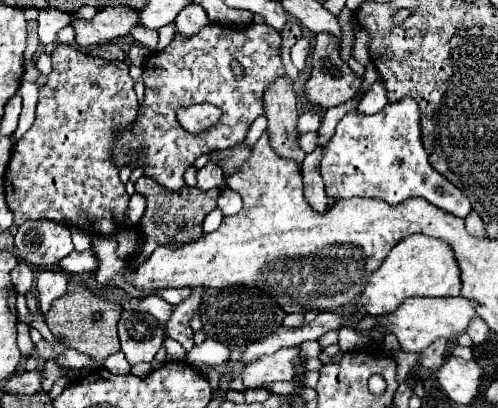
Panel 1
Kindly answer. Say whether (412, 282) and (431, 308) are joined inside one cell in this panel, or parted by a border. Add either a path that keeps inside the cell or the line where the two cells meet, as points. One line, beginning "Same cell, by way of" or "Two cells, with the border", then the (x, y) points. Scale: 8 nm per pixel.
Two cells, with the border (379, 316), (388, 315), (388, 313), (396, 312), (396, 309), (400, 307), (400, 305), (404, 303), (406, 299), (412, 297), (446, 298), (460, 296)

